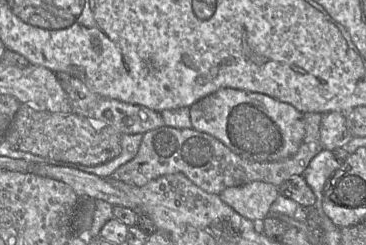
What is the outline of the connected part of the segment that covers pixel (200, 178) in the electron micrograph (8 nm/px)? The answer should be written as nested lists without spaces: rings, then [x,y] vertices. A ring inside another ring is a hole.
[[[303,113],[305,136],[298,151],[291,157],[272,162],[253,162],[243,159],[220,140],[194,128],[178,129],[163,126],[143,134],[137,155],[119,167],[112,178],[141,187],[163,175],[181,173],[208,193],[220,194],[229,187],[262,181],[279,186],[292,176],[303,175],[310,161],[323,149],[320,139],[322,114]]]

